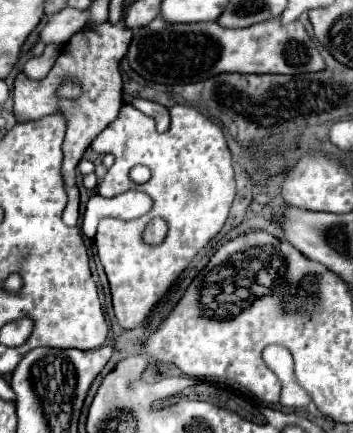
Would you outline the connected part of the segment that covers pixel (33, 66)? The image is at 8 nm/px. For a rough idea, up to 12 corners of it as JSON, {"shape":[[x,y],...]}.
{"shape":[[47,45],[41,57],[31,57],[23,73],[43,79],[51,71],[59,47]]}

